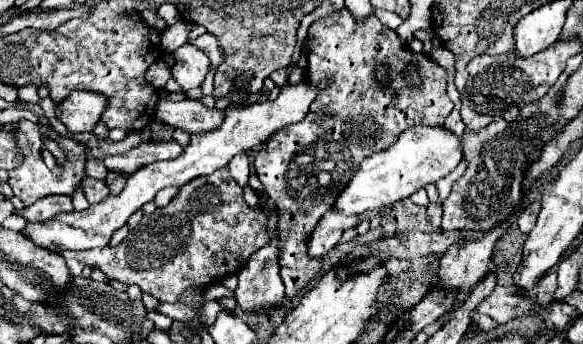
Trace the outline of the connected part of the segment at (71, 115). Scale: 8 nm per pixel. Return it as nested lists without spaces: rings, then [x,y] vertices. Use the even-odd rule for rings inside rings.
[[[72,91],[64,101],[56,105],[56,117],[72,133],[94,131],[100,121],[102,111],[106,109],[106,97],[88,91]]]

